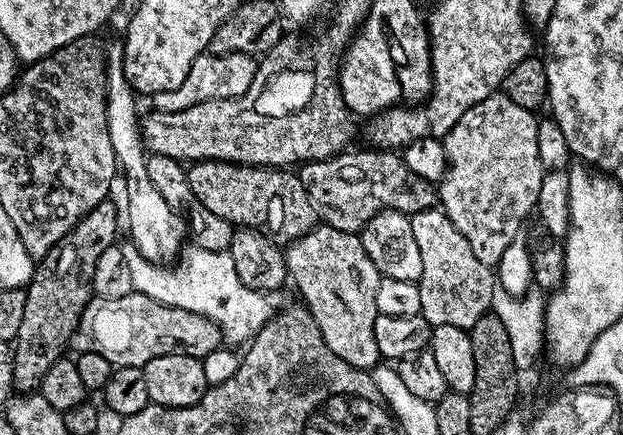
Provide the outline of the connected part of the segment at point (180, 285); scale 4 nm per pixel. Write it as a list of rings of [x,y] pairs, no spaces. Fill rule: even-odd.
[[[132,244],[121,246],[123,256],[127,260],[127,272],[131,272],[131,284],[134,291],[143,296],[151,296],[165,306],[178,306],[189,310],[193,314],[201,314],[214,323],[224,341],[248,343],[271,319],[275,313],[272,293],[263,290],[252,290],[239,280],[239,272],[235,272],[235,263],[232,262],[228,252],[207,252],[196,248],[189,248],[180,255],[178,266],[176,264],[158,264],[147,260]]]

